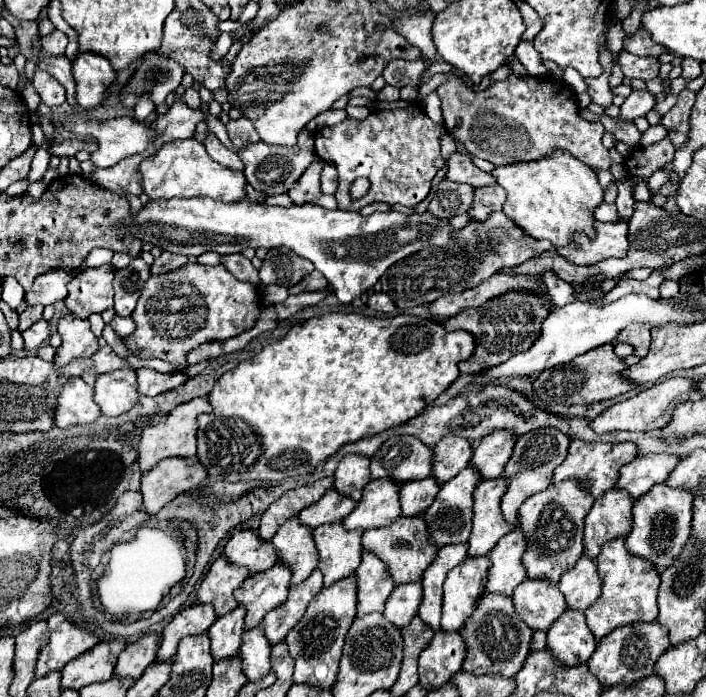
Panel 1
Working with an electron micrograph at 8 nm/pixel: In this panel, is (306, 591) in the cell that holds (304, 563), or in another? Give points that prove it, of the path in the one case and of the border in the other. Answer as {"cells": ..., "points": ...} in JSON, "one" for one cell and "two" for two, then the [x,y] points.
{"cells":"two","points":[[290,585],[297,585],[298,583],[304,582],[313,573],[313,570],[316,570],[317,568]]}

